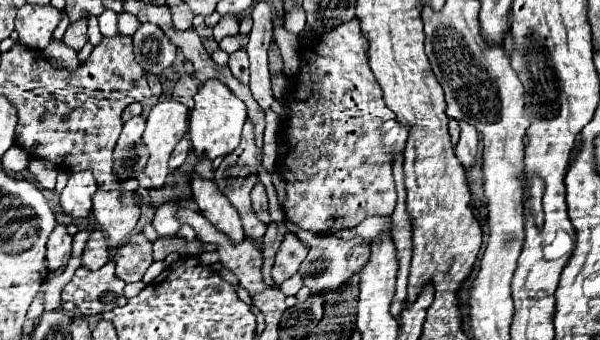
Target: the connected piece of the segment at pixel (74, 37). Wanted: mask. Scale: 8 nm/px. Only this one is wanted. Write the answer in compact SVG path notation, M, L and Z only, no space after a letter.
M75 21L67 27L63 41L73 47L75 51L79 51L85 43L87 43L87 23L85 21Z

